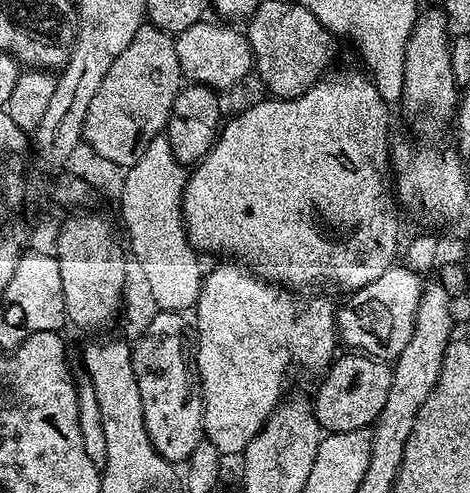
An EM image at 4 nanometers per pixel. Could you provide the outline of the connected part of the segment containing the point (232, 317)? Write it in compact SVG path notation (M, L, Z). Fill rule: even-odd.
M222 262L219 268L214 268L205 273L202 289L198 295L198 303L192 312L192 324L196 329L196 355L198 358L198 381L202 383L202 431L205 439L212 445L216 446L216 450L223 457L237 457L246 451L246 447L258 434L262 432L262 428L268 422L268 418L274 409L278 407L283 399L282 383L286 380L286 371L290 368L290 363L295 360L298 364L303 364L310 372L321 373L330 367L335 359L334 340L336 344L336 304L333 304L326 296L318 296L322 294L314 294L310 301L307 302L306 308L297 300L293 291L287 290L269 280L263 280L254 275L253 272L247 270L238 262Z

